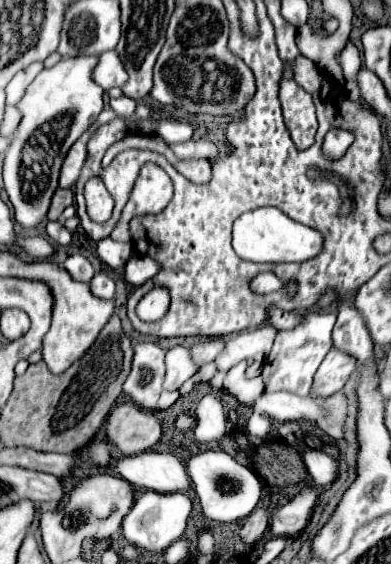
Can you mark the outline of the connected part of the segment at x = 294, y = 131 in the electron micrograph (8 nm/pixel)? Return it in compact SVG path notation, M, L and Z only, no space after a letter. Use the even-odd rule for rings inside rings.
M285 75L281 83L281 105L285 125L291 133L293 143L299 149L307 149L313 145L315 131L317 131L317 117L315 105L307 91L303 91L291 75Z

